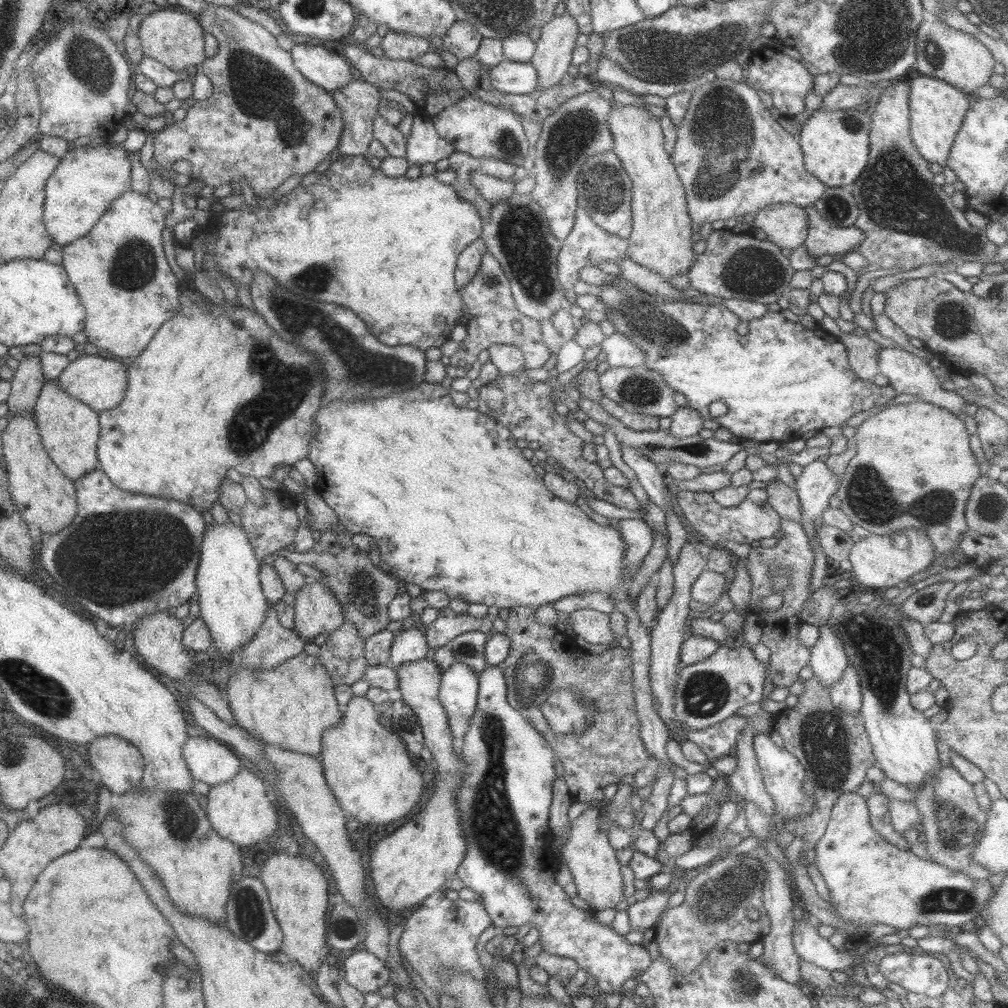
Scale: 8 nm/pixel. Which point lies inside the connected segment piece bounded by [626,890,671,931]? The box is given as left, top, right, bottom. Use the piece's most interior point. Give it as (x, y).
(643, 915)

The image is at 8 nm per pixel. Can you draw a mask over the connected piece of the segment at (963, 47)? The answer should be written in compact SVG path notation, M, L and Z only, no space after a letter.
M925 19L917 29L916 58L913 68L920 74L934 77L961 90L966 95L976 96L976 90L999 74L999 65L994 56L973 36L949 28L941 21Z

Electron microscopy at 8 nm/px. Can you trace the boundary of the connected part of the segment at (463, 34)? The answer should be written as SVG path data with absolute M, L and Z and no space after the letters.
M456 21L442 37L444 48L459 60L472 58L478 50L482 34L478 34L467 21Z

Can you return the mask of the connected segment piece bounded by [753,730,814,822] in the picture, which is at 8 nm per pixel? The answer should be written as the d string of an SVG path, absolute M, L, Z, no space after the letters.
M766 730L766 732L760 732L760 734L754 736L753 748L759 764L760 774L762 774L764 788L774 800L776 816L780 819L786 818L788 822L796 816L804 816L804 814L812 812L814 810L814 799L802 790L806 768L800 764L800 761L791 752L788 752L782 746L776 745L771 739L771 733L772 730Z

